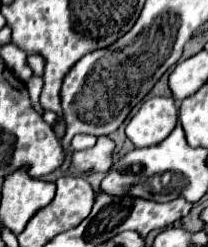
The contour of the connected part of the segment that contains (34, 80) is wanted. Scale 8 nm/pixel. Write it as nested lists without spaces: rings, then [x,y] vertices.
[[[33,75],[29,81],[27,81],[27,91],[29,91],[29,97],[31,97],[31,103],[33,107],[37,109],[37,112],[42,115],[44,109],[39,105],[39,93],[41,93],[41,87],[43,87],[43,79]]]

